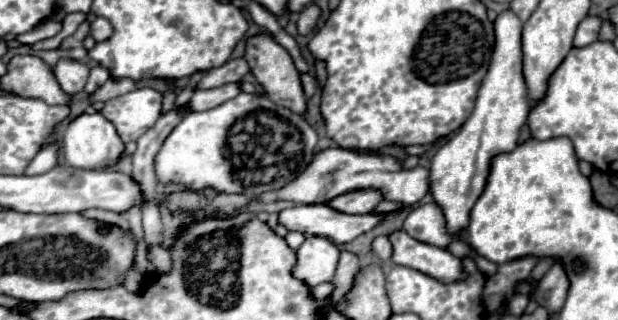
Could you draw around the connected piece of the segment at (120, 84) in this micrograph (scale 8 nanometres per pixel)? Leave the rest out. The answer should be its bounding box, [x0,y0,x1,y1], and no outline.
[91,78,137,102]

